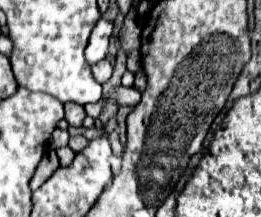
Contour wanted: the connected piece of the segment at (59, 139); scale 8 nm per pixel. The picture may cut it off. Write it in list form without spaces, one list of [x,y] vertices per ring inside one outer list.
[[[56,128],[51,135],[49,147],[57,150],[58,148],[61,148],[61,146],[67,146],[67,140],[69,140],[67,130]]]

